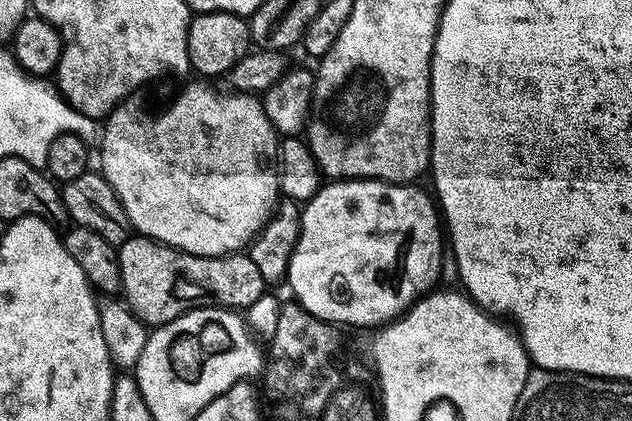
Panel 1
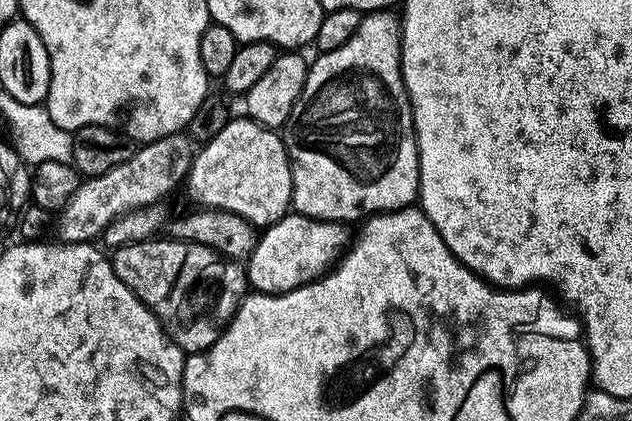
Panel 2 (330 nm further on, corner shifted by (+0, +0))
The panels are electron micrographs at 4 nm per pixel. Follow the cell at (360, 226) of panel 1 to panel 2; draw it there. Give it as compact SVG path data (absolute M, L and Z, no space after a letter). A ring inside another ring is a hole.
M289 214L259 233L256 248L246 261L249 285L260 294L293 292L303 284L320 279L343 257L350 244L343 223L335 220L312 220Z

